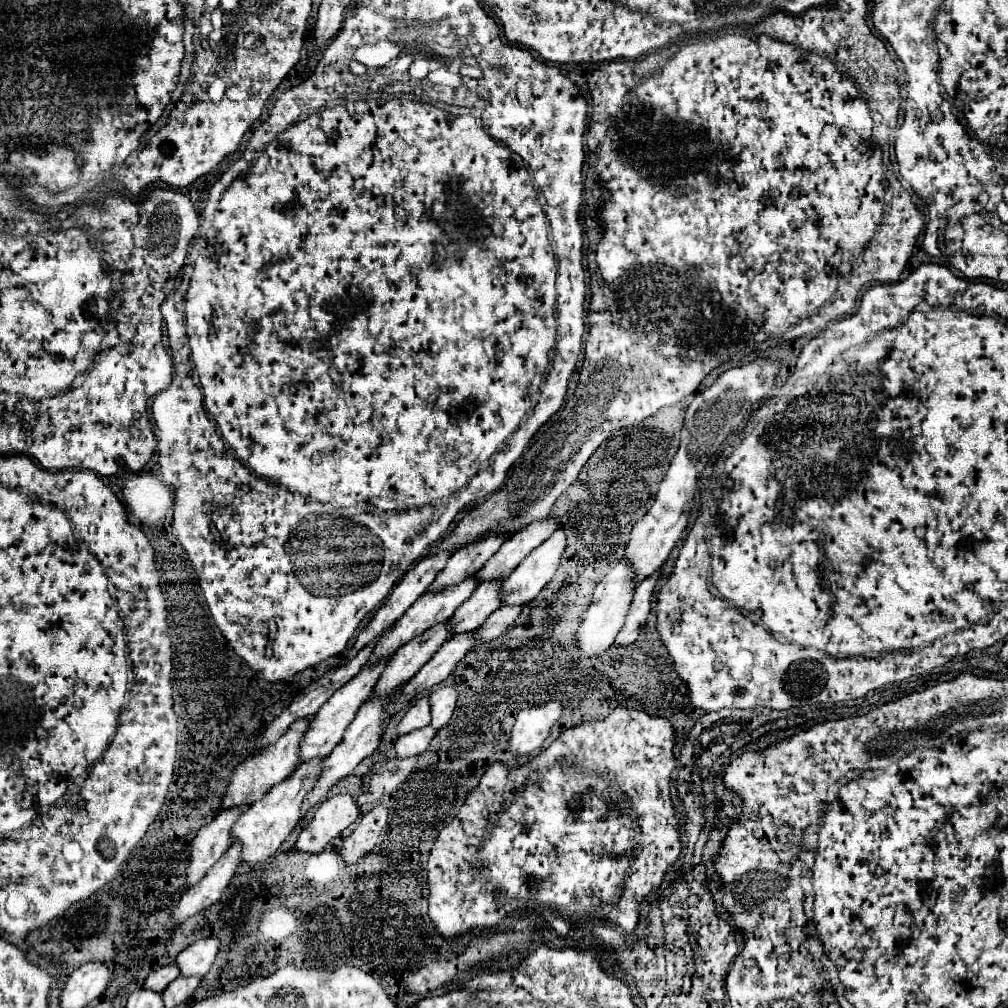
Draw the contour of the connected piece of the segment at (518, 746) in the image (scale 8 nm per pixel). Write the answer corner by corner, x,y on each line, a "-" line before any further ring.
555,700
547,702
543,706
533,706
533,708
521,710
517,714
517,722
511,730
509,750
515,756
523,756
523,754
531,754
537,748
541,748
541,744
549,736
551,728
559,722
561,714
563,714
563,706

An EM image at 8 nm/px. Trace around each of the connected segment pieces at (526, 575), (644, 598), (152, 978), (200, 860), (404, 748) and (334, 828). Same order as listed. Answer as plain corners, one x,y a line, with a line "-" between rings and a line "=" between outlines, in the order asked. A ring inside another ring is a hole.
559,528
549,540
535,548
505,580
503,580
503,606
523,604
533,600
557,572
567,546
565,528
=
661,568
657,572
653,572
649,576
649,580
645,580
643,584
639,584
639,588
635,590
635,600
627,612
627,620
625,620
625,626
623,630
619,632
617,636
617,646
623,646
623,644
633,644
651,612
651,606
653,606
653,594
655,594
655,586
659,584
661,580
=
167,964
167,966
151,972
151,974
145,978
143,988
153,990
153,992
163,992
177,976
179,976
179,968
177,968
175,964
=
249,804
223,810
217,818
203,826
191,842
191,864
187,868
187,886
197,884
207,870
221,858
221,854
231,846
231,828
237,818
249,810
=
425,726
425,728
419,728
419,730
413,730
409,734
399,736
399,740
395,742
397,756
407,758
407,756
415,756
415,754
425,752
435,734
437,734
437,730
433,726
=
337,794
319,804
315,816
307,824
307,828
299,834
295,848
303,852
317,854
325,848
325,844
339,836
347,826
351,826
359,816
359,806
351,794

